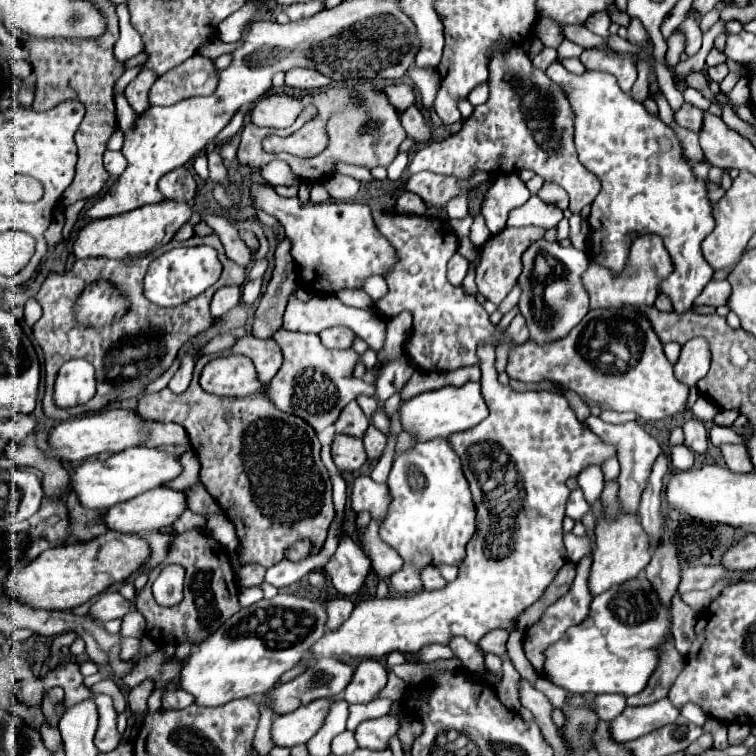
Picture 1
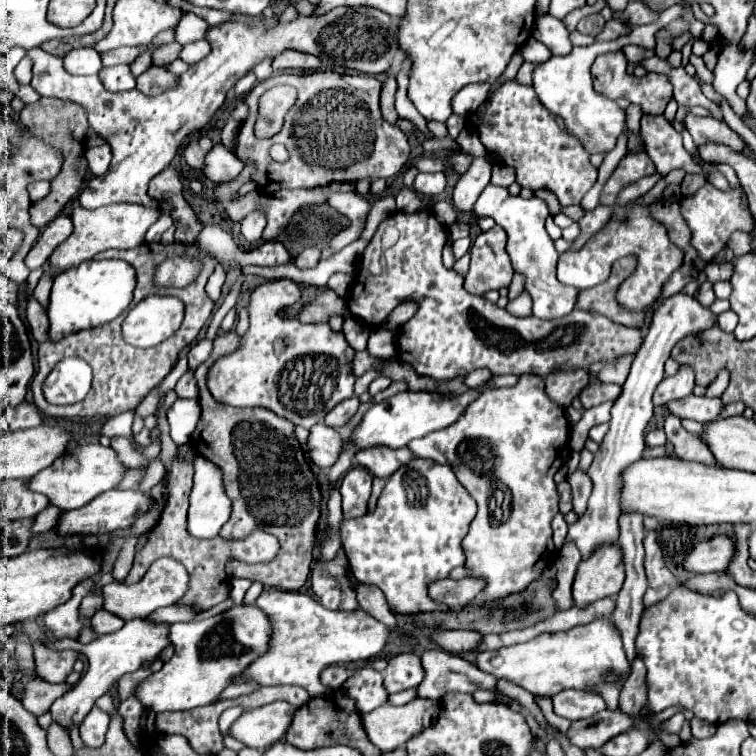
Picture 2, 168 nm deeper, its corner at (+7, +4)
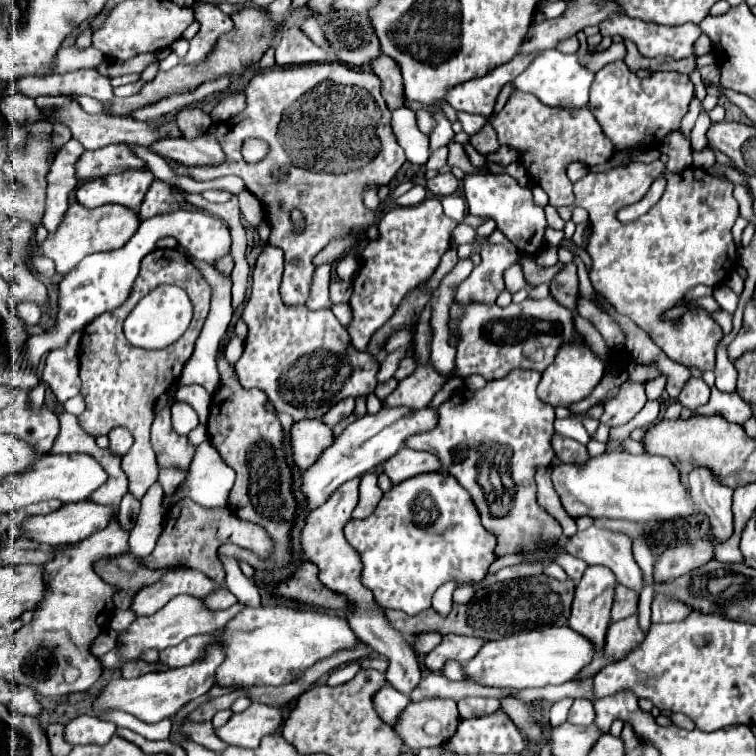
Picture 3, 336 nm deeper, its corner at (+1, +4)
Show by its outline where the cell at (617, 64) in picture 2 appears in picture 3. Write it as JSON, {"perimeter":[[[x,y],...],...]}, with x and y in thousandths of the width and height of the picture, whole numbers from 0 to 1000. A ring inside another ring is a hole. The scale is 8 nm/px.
{"perimeter":[[[808,82],[787,98],[779,143],[795,169],[800,169],[800,177],[811,188],[813,198],[843,190],[869,196],[888,172],[898,169],[917,127],[917,111],[909,98],[864,95],[856,103],[843,103],[827,82]]]}

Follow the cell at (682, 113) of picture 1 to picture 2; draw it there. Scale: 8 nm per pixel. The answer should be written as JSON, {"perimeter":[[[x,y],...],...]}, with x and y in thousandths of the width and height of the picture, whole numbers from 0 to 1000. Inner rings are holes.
{"perimeter":[[[909,151],[906,164],[909,164],[909,172],[917,180],[919,193],[927,193],[927,190],[935,190],[935,188],[946,188],[946,190],[959,190],[972,201],[991,204],[991,196],[988,196],[985,185],[975,175],[970,175],[962,167],[962,161],[956,161],[956,159],[946,159],[943,153],[927,156],[927,153]]]}

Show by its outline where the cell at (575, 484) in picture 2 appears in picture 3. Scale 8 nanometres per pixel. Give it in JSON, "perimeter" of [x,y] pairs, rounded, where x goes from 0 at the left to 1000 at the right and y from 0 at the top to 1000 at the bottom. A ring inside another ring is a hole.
{"perimeter":[[[739,574],[731,577],[731,595],[737,598],[737,606],[742,611],[755,611],[755,614],[763,614],[763,616],[774,616],[776,608],[779,608],[779,601],[776,601],[776,593],[761,582],[753,582],[753,579],[745,579]]]}

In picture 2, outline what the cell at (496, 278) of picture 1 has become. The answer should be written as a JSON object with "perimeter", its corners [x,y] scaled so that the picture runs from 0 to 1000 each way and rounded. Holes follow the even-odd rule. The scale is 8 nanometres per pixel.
{"perimeter":[[[652,299],[628,315],[620,331],[623,352],[615,365],[618,386],[642,389],[676,376],[679,354],[668,331],[668,317],[671,310],[660,299]]]}

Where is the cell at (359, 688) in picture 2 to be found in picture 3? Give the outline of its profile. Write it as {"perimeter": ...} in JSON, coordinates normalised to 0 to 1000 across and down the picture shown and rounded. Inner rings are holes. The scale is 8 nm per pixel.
{"perimeter":[[[507,907],[499,921],[493,921],[493,934],[501,944],[501,950],[520,960],[520,952],[525,952],[525,944],[541,931],[541,923],[530,915],[525,915],[520,907]]]}

